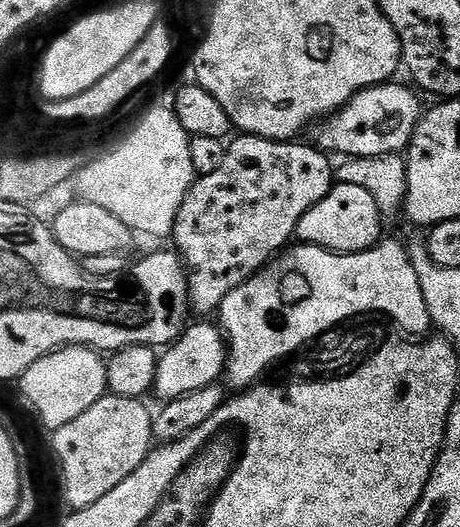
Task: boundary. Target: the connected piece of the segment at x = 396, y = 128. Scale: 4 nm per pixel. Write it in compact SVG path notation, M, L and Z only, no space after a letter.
M397 84L372 85L371 88L356 93L336 113L330 113L316 126L317 148L329 155L333 155L333 152L342 153L342 158L345 159L404 154L421 121L423 104L421 105L420 99L416 97L418 94L408 84Z

